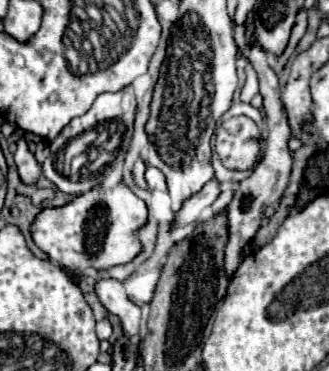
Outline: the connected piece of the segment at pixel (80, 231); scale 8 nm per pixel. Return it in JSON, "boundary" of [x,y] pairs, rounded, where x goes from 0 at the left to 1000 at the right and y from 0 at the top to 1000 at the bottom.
{"boundary":[[[359,493],[334,515],[280,509],[231,526],[195,558],[134,563],[97,606],[97,639],[158,709],[182,709],[219,736],[255,736],[267,720],[322,725],[401,704],[432,677],[419,617],[444,601],[444,590],[444,547],[419,536],[377,493]]]}

